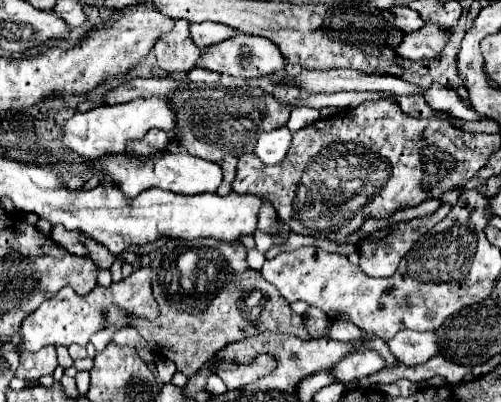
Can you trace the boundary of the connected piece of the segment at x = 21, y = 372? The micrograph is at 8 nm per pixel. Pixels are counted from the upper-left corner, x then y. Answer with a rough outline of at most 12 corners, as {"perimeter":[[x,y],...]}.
{"perimeter":[[56,349],[22,353],[16,377],[36,381],[58,367]]}

